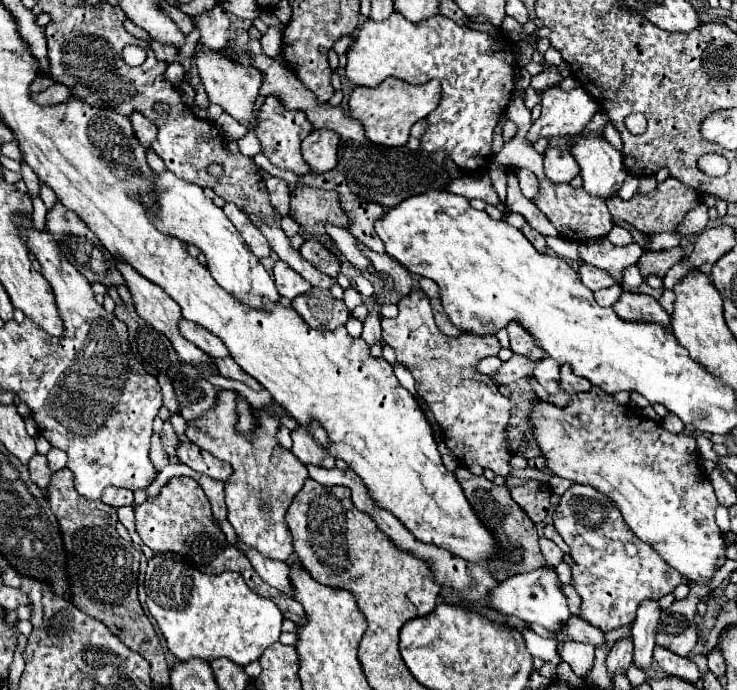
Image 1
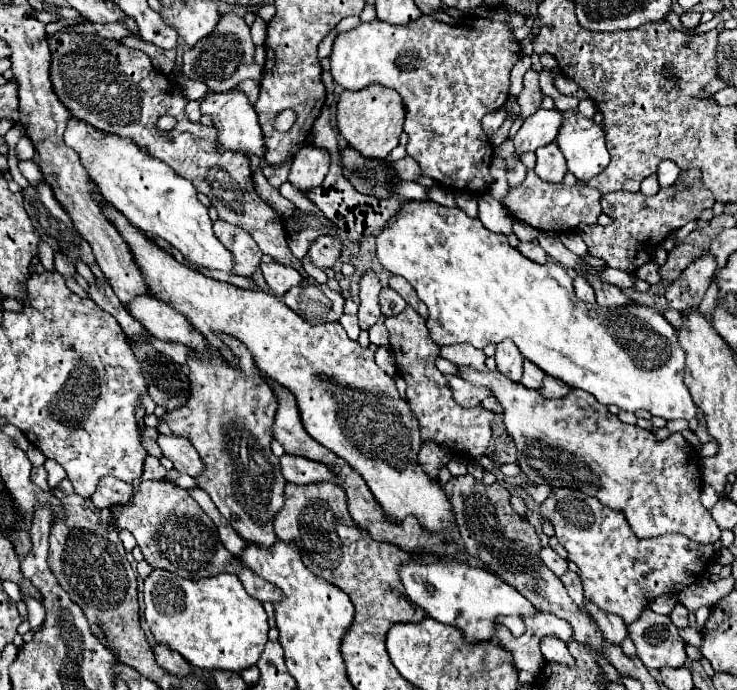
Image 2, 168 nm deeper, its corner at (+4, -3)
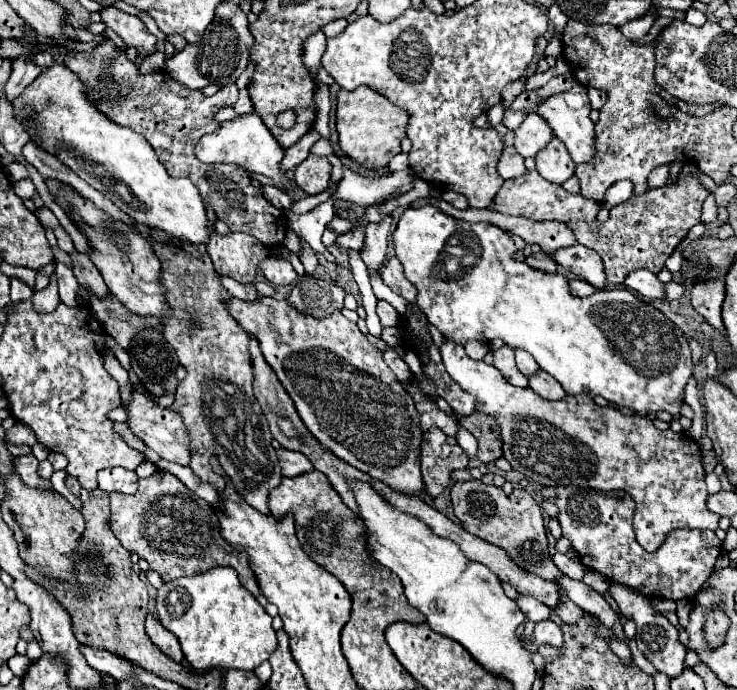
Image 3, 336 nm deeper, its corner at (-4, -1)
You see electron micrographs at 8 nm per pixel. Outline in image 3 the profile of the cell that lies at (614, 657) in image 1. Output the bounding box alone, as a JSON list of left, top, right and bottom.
[557,575,625,627]

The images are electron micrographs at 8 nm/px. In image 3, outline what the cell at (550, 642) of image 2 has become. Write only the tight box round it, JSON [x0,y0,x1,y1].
[535,619,563,647]

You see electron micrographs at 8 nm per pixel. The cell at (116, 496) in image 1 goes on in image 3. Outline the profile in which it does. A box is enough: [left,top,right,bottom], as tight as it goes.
[97,467,137,495]

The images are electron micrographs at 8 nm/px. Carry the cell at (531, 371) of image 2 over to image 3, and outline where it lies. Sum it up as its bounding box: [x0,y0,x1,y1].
[515,349,539,377]

